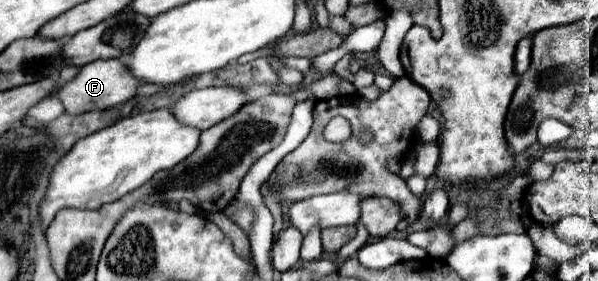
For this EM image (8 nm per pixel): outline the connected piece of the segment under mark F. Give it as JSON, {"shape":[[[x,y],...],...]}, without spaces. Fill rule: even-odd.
{"shape":[[[107,59],[107,61],[93,61],[89,65],[83,65],[81,71],[71,81],[67,81],[61,89],[55,91],[55,95],[63,103],[65,113],[81,115],[87,111],[101,111],[125,103],[129,97],[135,95],[137,85],[139,83],[135,83],[131,75],[123,75],[123,63],[119,59]]]}

